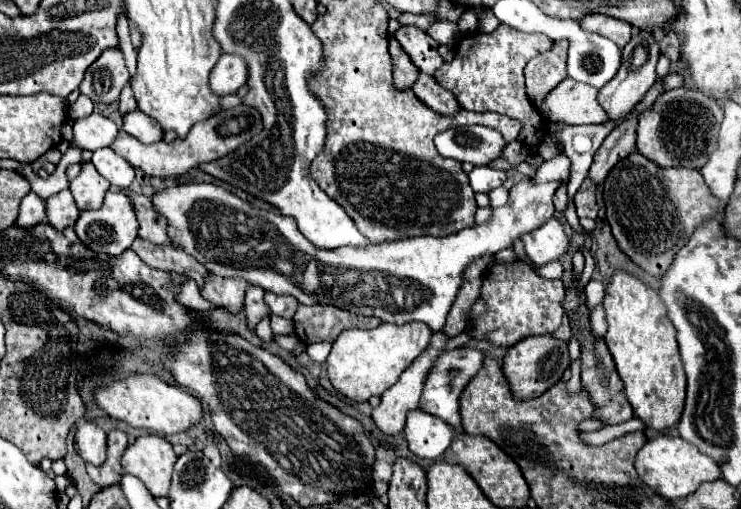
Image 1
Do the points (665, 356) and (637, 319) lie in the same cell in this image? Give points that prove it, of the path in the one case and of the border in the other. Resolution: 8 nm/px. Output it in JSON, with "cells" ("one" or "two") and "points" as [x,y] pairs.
{"cells":"one","points":[[647,343]]}

